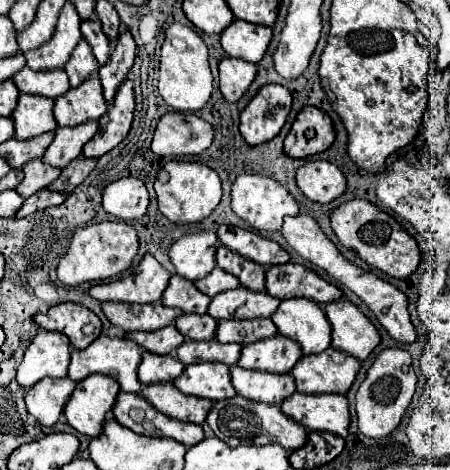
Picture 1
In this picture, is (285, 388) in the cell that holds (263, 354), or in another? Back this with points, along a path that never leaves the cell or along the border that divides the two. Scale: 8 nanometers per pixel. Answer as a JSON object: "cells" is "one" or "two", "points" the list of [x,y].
{"cells":"two","points":[[237,364],[240,367],[242,367],[242,369],[265,371],[266,373],[273,374],[291,374]]}

